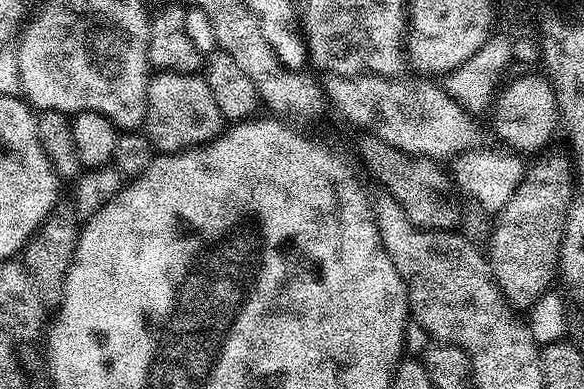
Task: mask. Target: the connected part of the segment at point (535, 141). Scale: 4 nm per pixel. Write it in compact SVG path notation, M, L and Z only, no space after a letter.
M524 75L507 85L499 92L492 109L494 127L513 150L536 151L549 143L560 125L561 114L553 84L545 76Z

